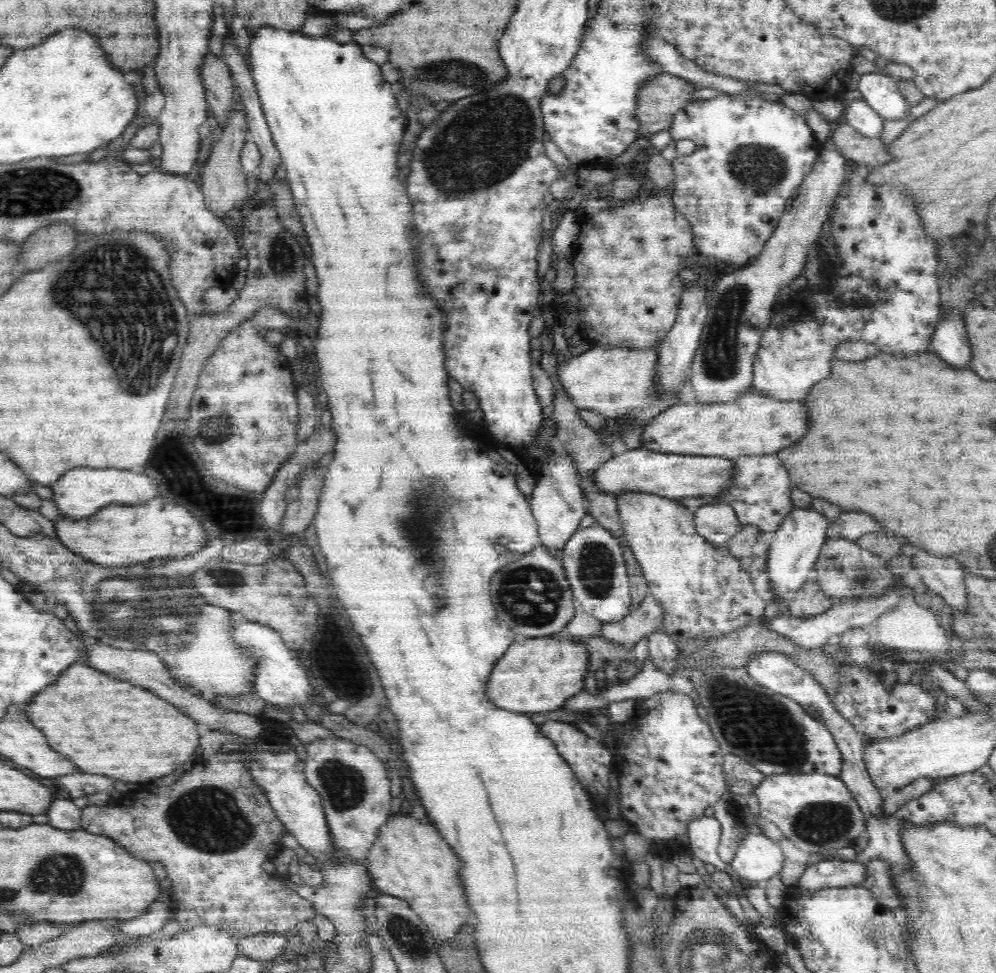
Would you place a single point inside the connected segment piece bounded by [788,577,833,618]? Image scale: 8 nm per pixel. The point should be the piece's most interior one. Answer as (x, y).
(809, 601)

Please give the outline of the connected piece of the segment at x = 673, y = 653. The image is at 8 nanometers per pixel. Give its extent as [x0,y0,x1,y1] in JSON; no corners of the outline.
[647,631,680,675]

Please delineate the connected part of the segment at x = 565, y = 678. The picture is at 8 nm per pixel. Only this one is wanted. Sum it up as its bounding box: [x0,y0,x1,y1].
[485,635,590,713]

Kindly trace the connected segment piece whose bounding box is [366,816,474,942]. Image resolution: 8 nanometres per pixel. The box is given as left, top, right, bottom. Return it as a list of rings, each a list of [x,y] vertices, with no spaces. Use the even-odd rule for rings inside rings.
[[[394,816],[384,822],[380,840],[376,838],[372,844],[366,863],[376,891],[406,901],[435,939],[444,942],[455,938],[460,928],[474,918],[466,902],[462,879],[459,878],[458,855],[428,821],[418,822],[410,816]]]

